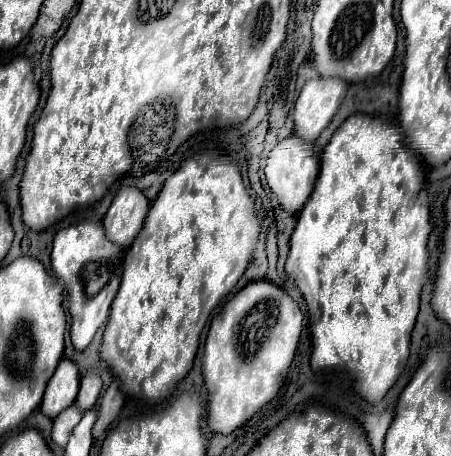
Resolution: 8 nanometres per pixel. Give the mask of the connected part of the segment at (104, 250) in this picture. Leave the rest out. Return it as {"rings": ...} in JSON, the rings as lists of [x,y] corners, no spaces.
{"rings":[[[88,219],[78,225],[60,229],[54,237],[52,269],[68,289],[68,311],[72,317],[70,335],[72,345],[78,351],[90,345],[98,327],[108,319],[110,303],[120,287],[122,257],[124,257],[122,249],[118,245],[112,245],[104,237],[104,229],[96,219]]]}

